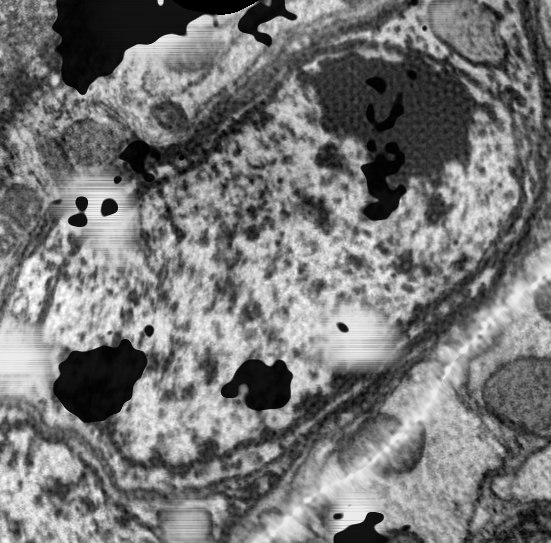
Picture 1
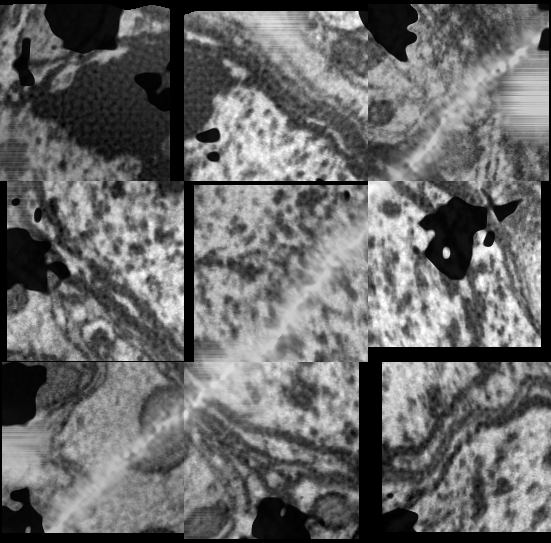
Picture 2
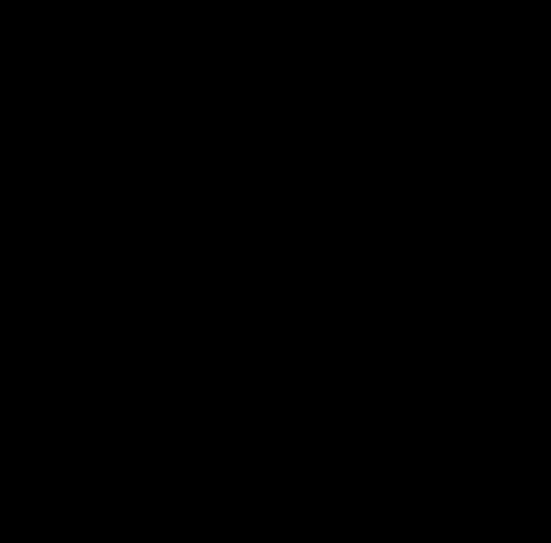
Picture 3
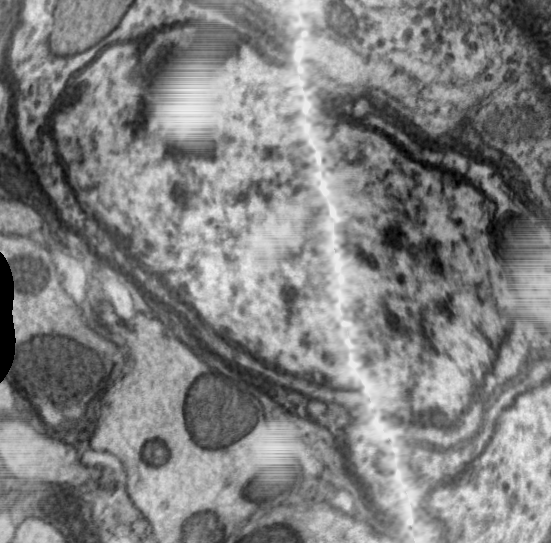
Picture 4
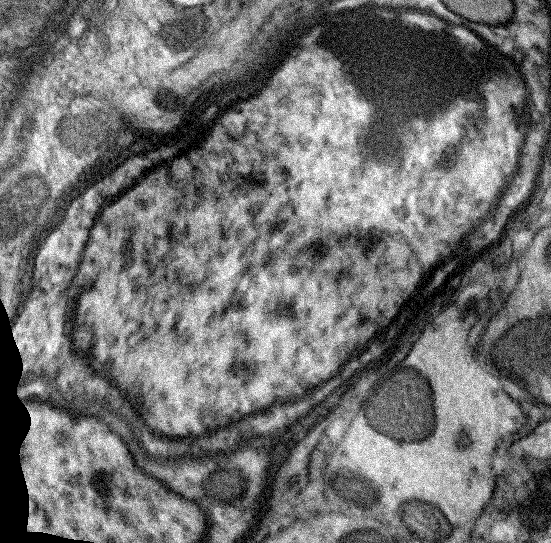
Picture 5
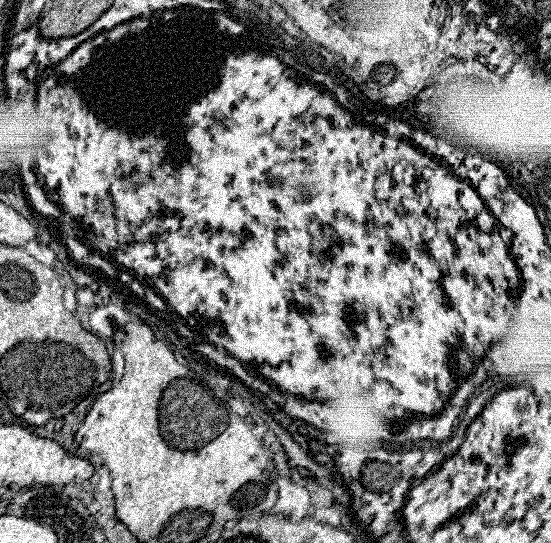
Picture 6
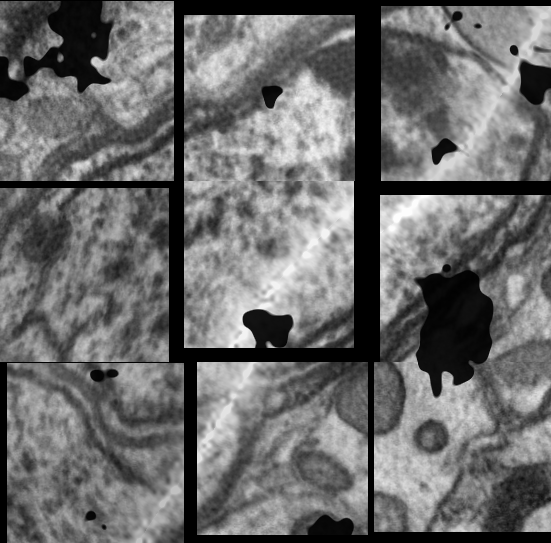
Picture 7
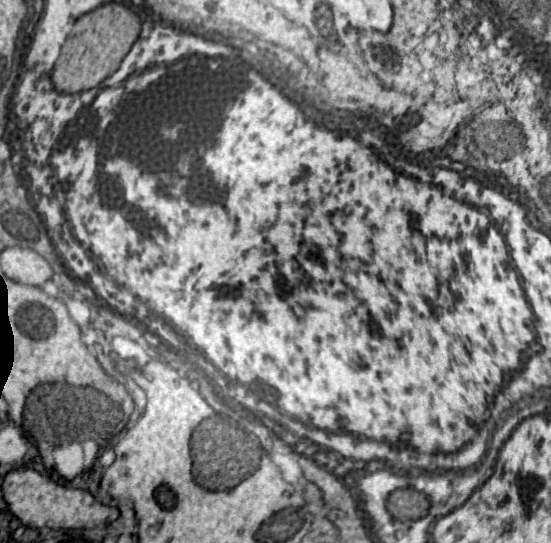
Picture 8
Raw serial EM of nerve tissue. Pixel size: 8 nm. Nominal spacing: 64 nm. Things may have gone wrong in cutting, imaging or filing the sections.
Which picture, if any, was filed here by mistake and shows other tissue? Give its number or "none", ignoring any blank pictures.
none

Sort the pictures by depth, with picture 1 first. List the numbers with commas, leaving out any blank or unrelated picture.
1, 6, 2, 5, 8, 7, 4

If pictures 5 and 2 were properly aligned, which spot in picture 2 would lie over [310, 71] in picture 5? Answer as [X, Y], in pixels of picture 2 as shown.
[238, 104]

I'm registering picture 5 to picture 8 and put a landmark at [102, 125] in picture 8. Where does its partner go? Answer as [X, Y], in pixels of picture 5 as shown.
[472, 62]

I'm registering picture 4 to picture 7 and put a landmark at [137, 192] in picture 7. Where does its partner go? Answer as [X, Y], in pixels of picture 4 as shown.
[421, 192]

